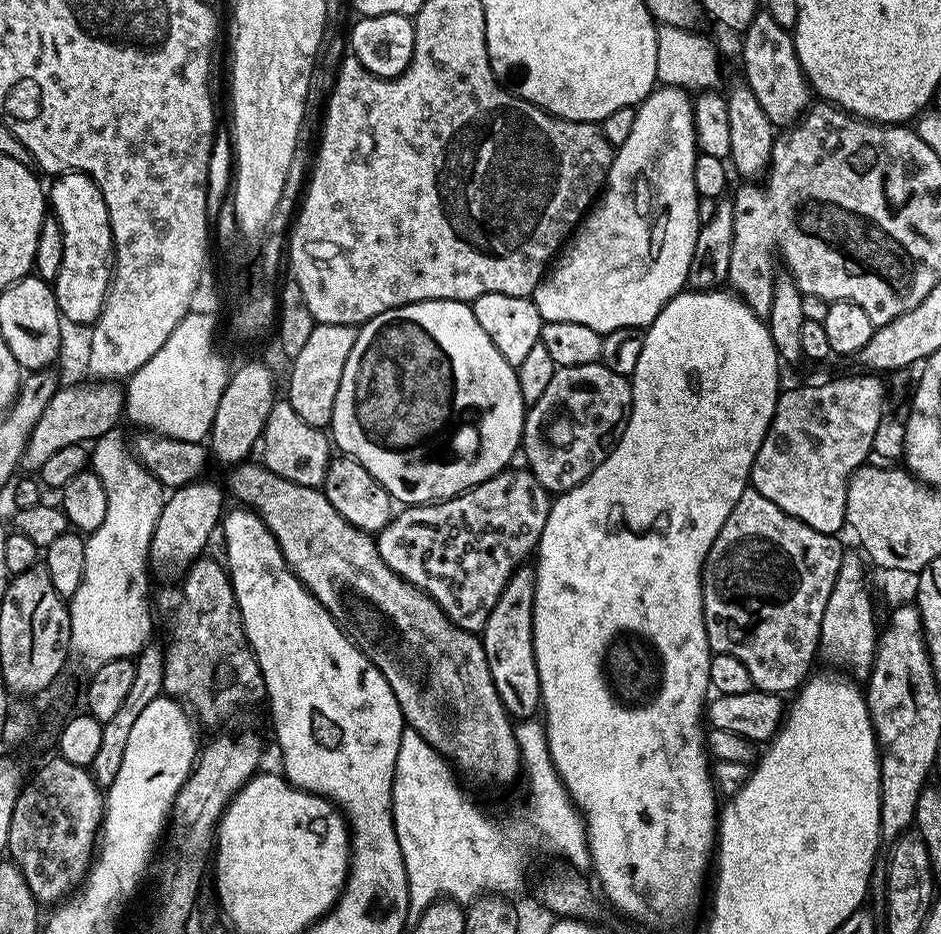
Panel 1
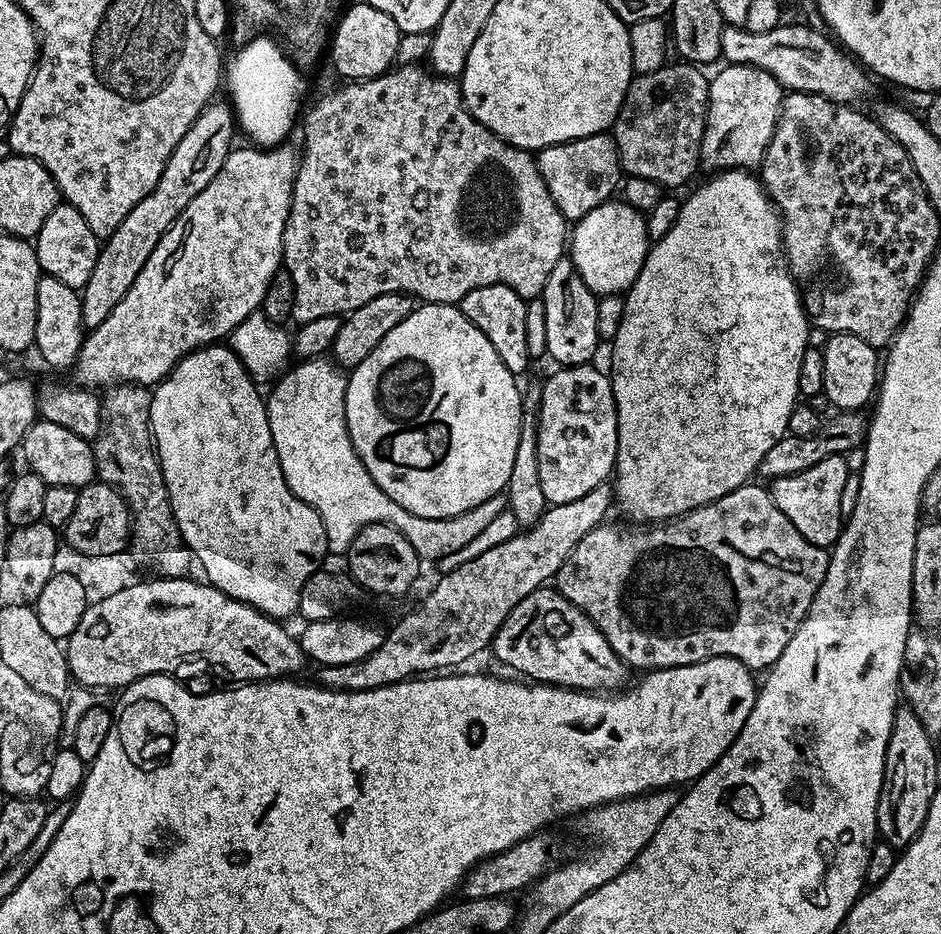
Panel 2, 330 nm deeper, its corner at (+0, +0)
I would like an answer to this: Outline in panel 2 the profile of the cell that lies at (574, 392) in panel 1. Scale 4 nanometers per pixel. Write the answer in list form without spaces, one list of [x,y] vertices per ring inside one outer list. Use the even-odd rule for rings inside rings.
[[[591,363],[573,364],[571,366],[560,366],[555,369],[556,373],[544,384],[544,389],[538,392],[538,411],[535,413],[536,437],[538,438],[538,478],[542,478],[542,494],[548,500],[549,505],[561,504],[562,502],[574,502],[582,498],[582,494],[590,494],[594,486],[605,483],[613,475],[616,466],[616,446],[613,441],[616,438],[616,403],[614,402],[614,390],[612,381],[607,371],[599,372],[592,368]]]

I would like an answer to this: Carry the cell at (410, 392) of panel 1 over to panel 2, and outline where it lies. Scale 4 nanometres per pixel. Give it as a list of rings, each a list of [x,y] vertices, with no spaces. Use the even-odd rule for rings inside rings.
[[[421,303],[413,307],[412,312],[374,350],[358,367],[351,369],[344,389],[344,417],[348,433],[352,439],[354,450],[358,458],[366,466],[370,478],[378,482],[378,486],[402,510],[410,510],[410,514],[418,514],[418,518],[450,518],[461,516],[466,510],[477,508],[492,496],[501,495],[508,487],[510,469],[514,467],[514,450],[518,450],[520,425],[522,423],[522,388],[516,385],[517,377],[506,366],[502,366],[502,358],[490,346],[490,338],[478,330],[460,313],[455,304],[429,304]]]

